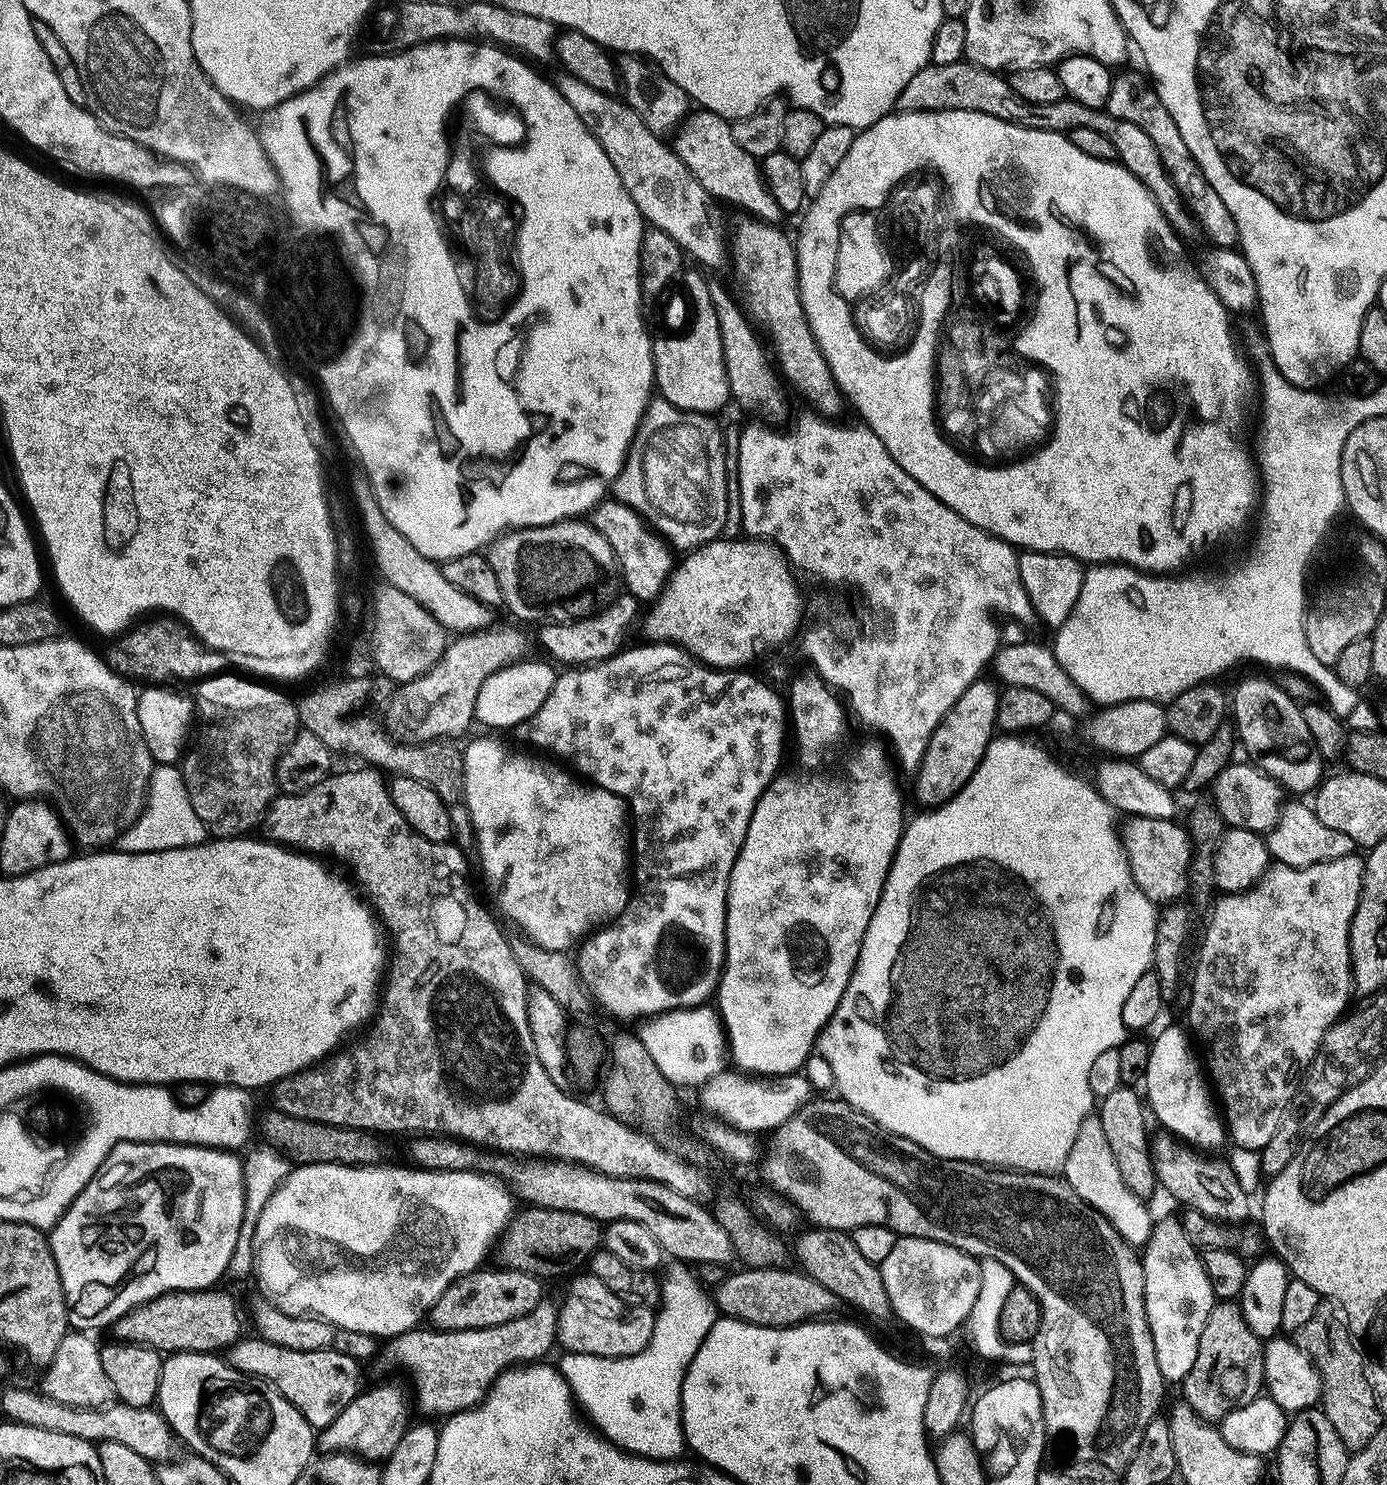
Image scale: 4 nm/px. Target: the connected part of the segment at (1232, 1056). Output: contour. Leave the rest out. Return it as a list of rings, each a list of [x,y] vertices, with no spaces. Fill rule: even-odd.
[[[1353,854],[1341,860],[1331,860],[1309,868],[1291,868],[1285,864],[1276,864],[1269,867],[1268,873],[1249,892],[1221,895],[1211,909],[1211,911],[1213,910],[1212,917],[1208,920],[1208,929],[1204,932],[1200,953],[1196,956],[1196,973],[1193,974],[1192,983],[1190,983],[1193,1004],[1186,1013],[1186,1019],[1192,1023],[1193,1029],[1191,1028],[1191,1031],[1194,1036],[1194,1031],[1196,1031],[1197,1037],[1195,1036],[1195,1039],[1198,1044],[1198,1039],[1200,1039],[1200,1044],[1204,1047],[1202,1060],[1206,1065],[1211,1087],[1218,1097],[1219,1107],[1222,1109],[1227,1135],[1230,1137],[1231,1143],[1233,1140],[1238,1147],[1245,1148],[1248,1152],[1263,1153],[1264,1147],[1274,1138],[1274,1134],[1278,1134],[1280,1119],[1294,1098],[1296,1088],[1300,1085],[1301,1076],[1314,1062],[1328,1031],[1349,1011],[1348,1003],[1351,1002],[1352,996],[1354,997],[1350,930],[1354,922],[1354,914],[1358,910],[1362,898],[1364,862],[1363,855]]]

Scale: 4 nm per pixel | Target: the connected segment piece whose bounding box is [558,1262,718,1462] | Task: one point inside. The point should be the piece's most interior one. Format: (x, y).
(636, 1403)

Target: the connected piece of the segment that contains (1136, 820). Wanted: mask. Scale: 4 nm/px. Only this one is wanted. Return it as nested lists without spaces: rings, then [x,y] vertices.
[[[1133,816],[1122,828],[1122,843],[1134,882],[1151,904],[1172,906],[1189,894],[1192,884],[1193,842],[1189,829],[1176,820]]]

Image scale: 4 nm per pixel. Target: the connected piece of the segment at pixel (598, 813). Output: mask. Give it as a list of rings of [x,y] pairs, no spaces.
[[[476,740],[464,753],[464,799],[472,825],[476,831],[476,848],[480,852],[480,864],[484,867],[484,876],[496,895],[496,904],[500,912],[512,924],[517,924],[519,931],[551,952],[567,953],[568,948],[575,949],[593,930],[615,921],[626,910],[630,899],[630,812],[621,796],[616,796],[604,788],[597,788],[583,779],[577,778],[571,771],[565,770],[559,763],[548,758],[536,756],[515,756],[500,740]]]

